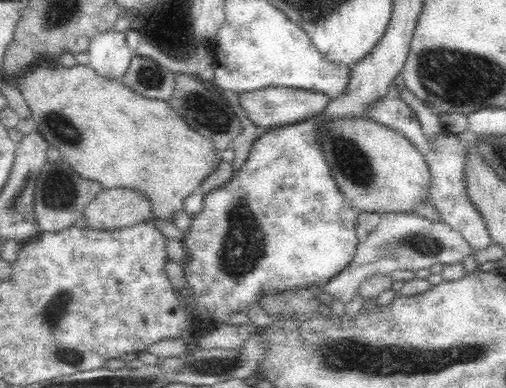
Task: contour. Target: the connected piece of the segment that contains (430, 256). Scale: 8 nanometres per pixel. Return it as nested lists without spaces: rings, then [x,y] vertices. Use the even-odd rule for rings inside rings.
[[[383,212],[380,213],[377,228],[373,232],[362,234],[354,260],[334,278],[324,282],[322,290],[345,304],[358,293],[360,285],[375,274],[390,277],[396,270],[411,272],[429,269],[433,264],[462,264],[464,257],[474,255],[474,252],[472,245],[464,237],[442,221],[430,221],[415,212]]]

